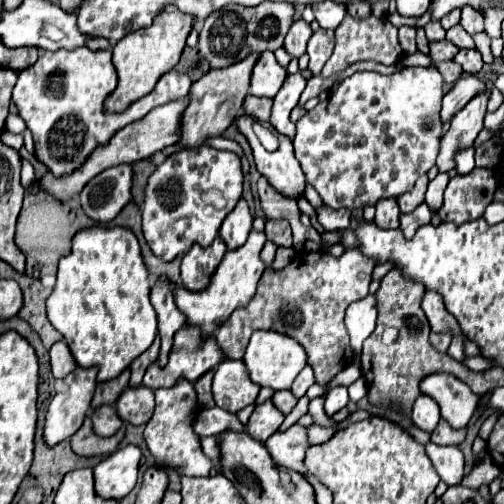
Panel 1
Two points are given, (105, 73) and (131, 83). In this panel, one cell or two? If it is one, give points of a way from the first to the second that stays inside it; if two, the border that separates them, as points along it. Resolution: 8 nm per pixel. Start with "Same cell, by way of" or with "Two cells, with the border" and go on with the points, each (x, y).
Two cells, with the border (112, 51), (112, 60), (118, 73), (118, 85), (116, 90), (112, 92), (111, 97), (109, 97), (105, 101), (105, 103)

